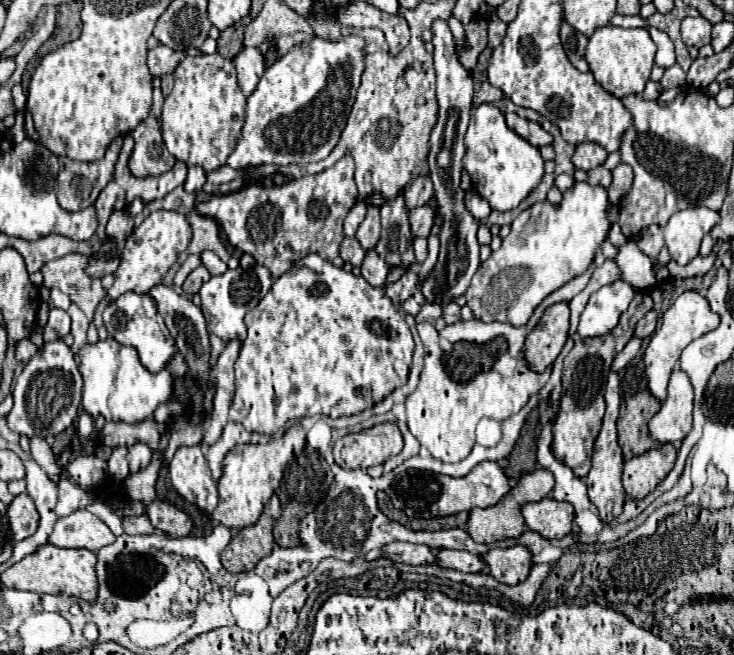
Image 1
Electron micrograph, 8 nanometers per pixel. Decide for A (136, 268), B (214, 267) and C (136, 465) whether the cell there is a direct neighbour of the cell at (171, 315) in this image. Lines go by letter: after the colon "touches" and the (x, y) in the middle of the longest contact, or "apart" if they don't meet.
A: touches (153, 286)
B: apart
C: apart

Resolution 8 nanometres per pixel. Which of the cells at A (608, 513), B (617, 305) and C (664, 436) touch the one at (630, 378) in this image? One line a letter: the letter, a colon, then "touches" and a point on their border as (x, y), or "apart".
A: touches (616, 430)
B: apart
C: touches (648, 422)

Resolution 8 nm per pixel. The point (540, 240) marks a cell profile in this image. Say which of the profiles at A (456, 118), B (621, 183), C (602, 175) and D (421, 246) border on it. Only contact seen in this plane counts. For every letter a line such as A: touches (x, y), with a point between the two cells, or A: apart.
A: touches (472, 278)
B: touches (608, 197)
C: touches (596, 185)
D: apart

